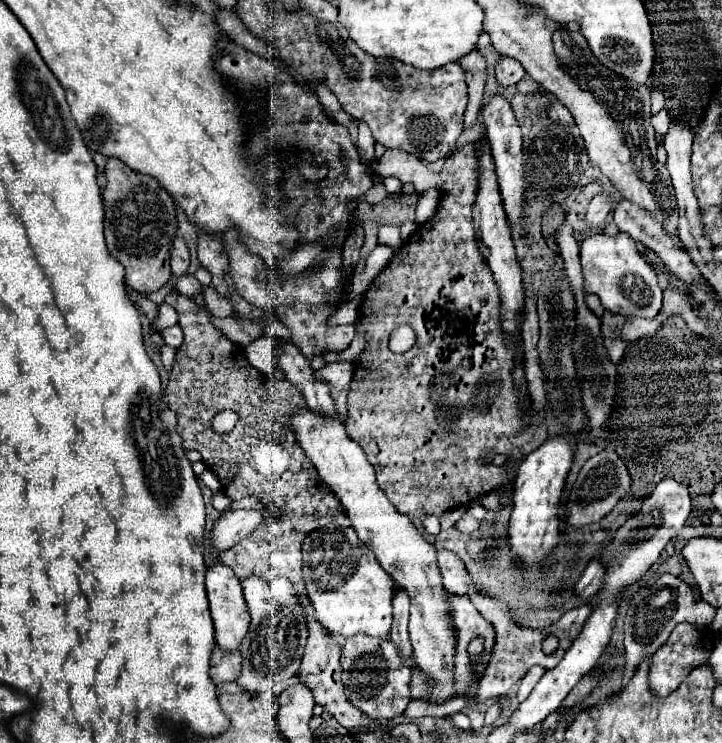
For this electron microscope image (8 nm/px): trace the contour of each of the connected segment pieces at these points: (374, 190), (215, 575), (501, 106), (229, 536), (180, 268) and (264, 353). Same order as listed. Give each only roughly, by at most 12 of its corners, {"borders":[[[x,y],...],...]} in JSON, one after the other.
{"borders":[[[382,184],[373,186],[360,202],[381,203],[388,192]],[[222,563],[206,591],[216,643],[240,651],[250,625],[242,583]],[[510,101],[482,107],[510,223],[522,213],[522,137]],[[266,507],[224,511],[212,531],[216,553],[246,539]],[[180,235],[172,241],[172,273],[180,277],[190,265],[190,253]],[[270,339],[246,347],[248,361],[262,373],[274,373]]]}

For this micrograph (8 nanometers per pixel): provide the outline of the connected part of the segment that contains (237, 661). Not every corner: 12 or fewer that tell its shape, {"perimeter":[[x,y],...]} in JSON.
{"perimeter":[[216,645],[210,665],[214,685],[236,683],[242,671],[240,653]]}

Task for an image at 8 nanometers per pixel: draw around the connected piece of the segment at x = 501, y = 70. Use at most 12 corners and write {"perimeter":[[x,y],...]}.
{"perimeter":[[500,55],[496,79],[504,87],[516,85],[524,69],[514,57]]}

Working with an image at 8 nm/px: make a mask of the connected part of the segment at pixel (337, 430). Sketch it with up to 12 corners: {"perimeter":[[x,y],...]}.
{"perimeter":[[298,409],[298,445],[410,595],[416,665],[452,687],[454,633],[436,549],[384,497],[340,417]]}

